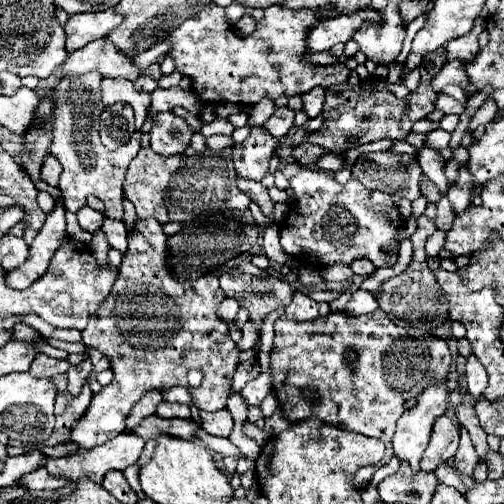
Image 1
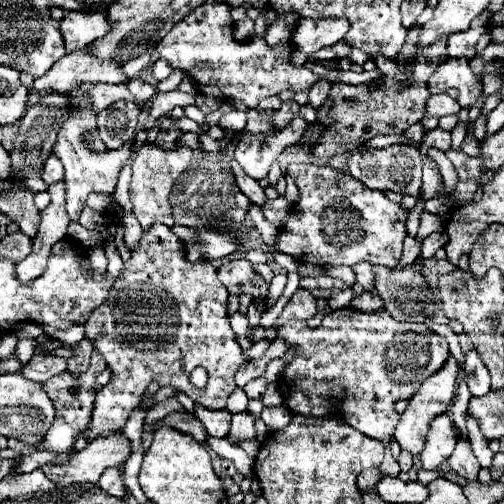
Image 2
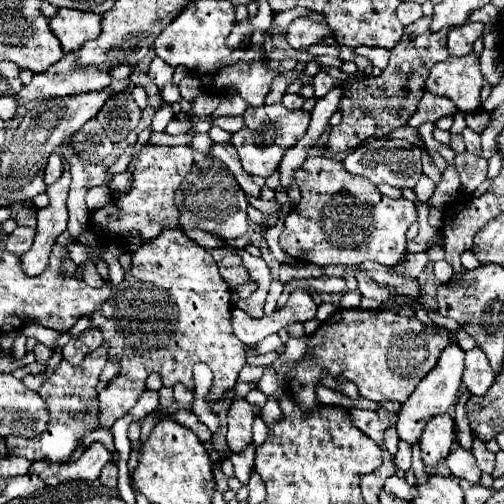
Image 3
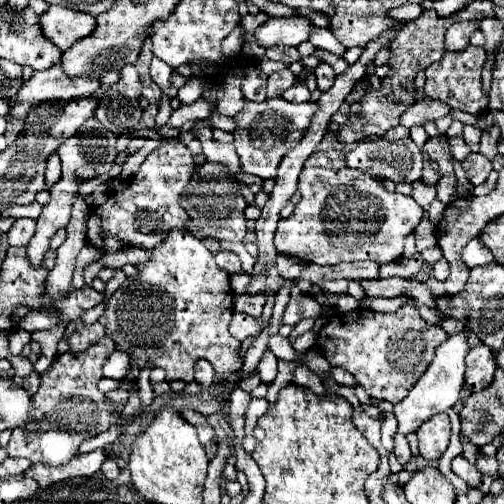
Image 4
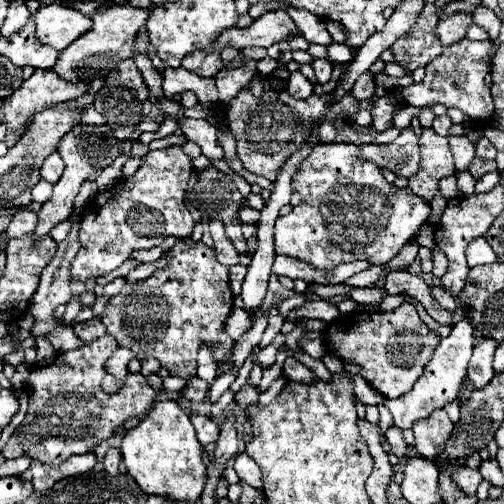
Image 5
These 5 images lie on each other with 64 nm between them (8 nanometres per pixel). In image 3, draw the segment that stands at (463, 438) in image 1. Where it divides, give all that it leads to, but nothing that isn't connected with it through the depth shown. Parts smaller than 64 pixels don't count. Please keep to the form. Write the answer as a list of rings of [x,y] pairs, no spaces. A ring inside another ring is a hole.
[[[462,446],[458,448],[458,450],[454,450],[448,458],[446,458],[446,462],[448,462],[448,468],[452,470],[452,474],[456,476],[456,478],[464,478],[464,480],[468,480],[468,482],[472,482],[472,484],[476,484],[478,480],[480,480],[480,468],[478,468],[478,464],[476,464],[476,458],[474,458],[474,454],[470,452],[470,450],[464,450]]]

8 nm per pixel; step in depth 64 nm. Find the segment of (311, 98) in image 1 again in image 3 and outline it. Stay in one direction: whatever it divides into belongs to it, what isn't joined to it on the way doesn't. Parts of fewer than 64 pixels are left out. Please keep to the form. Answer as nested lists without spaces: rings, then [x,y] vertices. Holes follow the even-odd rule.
[[[320,70],[314,76],[314,84],[312,86],[314,86],[314,98],[320,98],[320,96],[326,96],[336,86],[336,82],[334,82],[334,78],[328,72]]]

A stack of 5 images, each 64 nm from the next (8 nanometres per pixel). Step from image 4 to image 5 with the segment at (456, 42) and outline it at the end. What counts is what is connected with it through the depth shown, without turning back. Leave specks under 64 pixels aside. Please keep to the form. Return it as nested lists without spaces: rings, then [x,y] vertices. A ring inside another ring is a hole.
[[[454,14],[454,16],[442,16],[438,24],[438,36],[444,46],[456,44],[456,40],[464,40],[468,28],[472,26],[472,18],[466,14]]]

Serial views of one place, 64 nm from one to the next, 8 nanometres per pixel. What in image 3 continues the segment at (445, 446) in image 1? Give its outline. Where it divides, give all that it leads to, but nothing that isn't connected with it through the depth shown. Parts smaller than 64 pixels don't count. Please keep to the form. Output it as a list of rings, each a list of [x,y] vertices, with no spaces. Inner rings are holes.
[[[450,414],[434,416],[426,424],[420,440],[424,464],[434,466],[438,460],[446,458],[450,454],[452,442],[454,442],[454,420],[450,418]]]

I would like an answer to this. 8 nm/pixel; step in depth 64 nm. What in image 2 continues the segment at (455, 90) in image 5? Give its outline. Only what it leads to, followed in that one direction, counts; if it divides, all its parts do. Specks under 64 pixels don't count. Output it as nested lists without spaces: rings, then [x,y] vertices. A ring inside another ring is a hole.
[[[447,59],[436,68],[428,80],[432,94],[448,92],[450,88],[458,90],[458,102],[462,108],[472,108],[482,94],[482,82],[472,72],[468,60]]]

